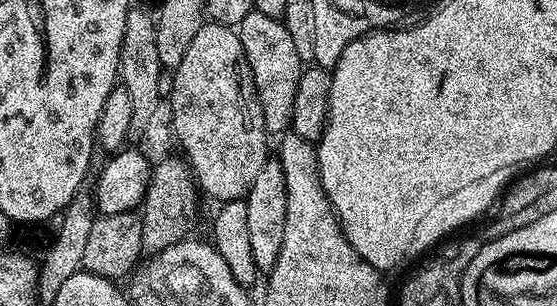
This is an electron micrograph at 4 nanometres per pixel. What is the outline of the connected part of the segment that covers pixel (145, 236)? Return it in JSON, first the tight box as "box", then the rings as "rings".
{"box":[138,157,198,256],"rings":[[[165,157],[152,168],[152,176],[148,182],[148,188],[144,194],[144,202],[138,208],[140,224],[142,225],[141,252],[145,256],[157,255],[162,249],[170,249],[170,245],[178,245],[183,239],[189,238],[188,218],[192,215],[192,198],[198,195],[198,188],[194,182],[194,176],[185,160],[177,157]]]}

